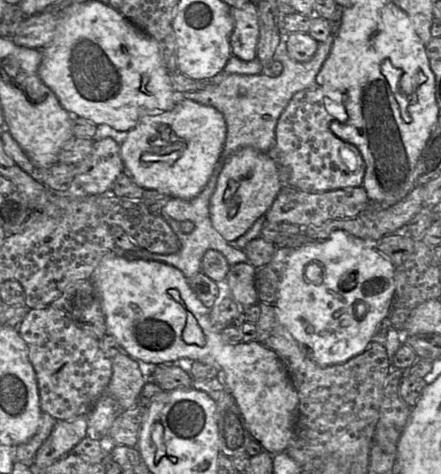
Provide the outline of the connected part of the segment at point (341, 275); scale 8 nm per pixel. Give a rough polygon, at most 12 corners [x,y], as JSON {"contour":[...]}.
{"contour":[[335,230],[294,249],[274,304],[319,366],[363,353],[395,268]]}

